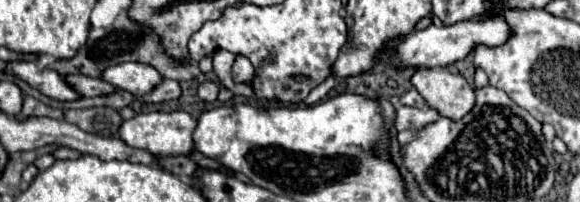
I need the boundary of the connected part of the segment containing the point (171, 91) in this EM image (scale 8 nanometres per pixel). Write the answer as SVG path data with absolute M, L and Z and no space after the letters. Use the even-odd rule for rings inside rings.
M163 79L151 93L147 93L143 97L137 97L137 99L145 101L145 103L163 103L163 101L177 99L177 81Z

